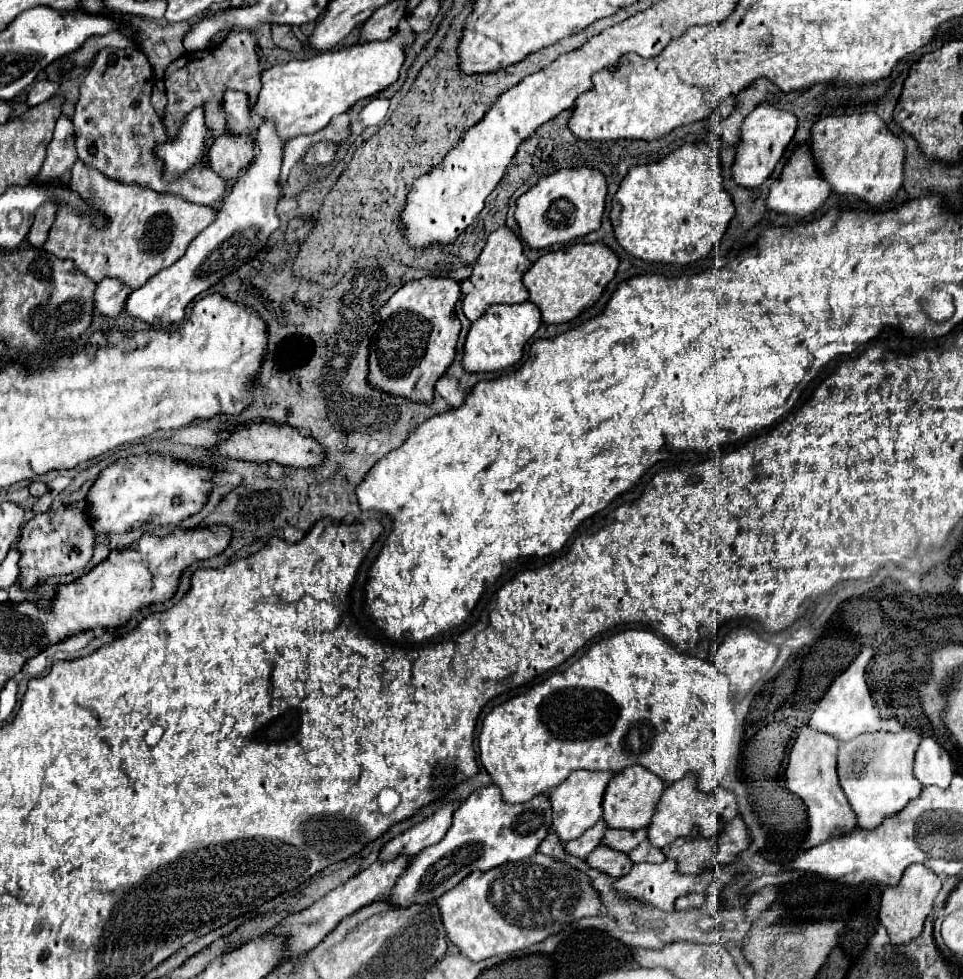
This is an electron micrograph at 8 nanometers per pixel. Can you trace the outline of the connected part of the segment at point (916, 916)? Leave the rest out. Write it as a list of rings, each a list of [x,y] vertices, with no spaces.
[[[915,863],[909,869],[905,869],[899,885],[895,887],[885,887],[883,895],[881,895],[881,907],[879,907],[879,921],[883,923],[883,927],[887,929],[891,941],[895,945],[903,945],[909,943],[911,939],[915,939],[921,929],[923,929],[923,921],[929,915],[933,901],[937,897],[941,889],[941,879],[937,873],[933,873],[927,865]]]

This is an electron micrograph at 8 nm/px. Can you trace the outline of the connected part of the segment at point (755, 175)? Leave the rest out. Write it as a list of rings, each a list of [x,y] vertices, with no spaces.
[[[771,103],[757,105],[745,119],[741,129],[741,141],[737,147],[737,157],[733,163],[733,179],[743,187],[759,187],[775,169],[783,157],[785,147],[793,139],[797,129],[797,117],[789,111],[781,111]]]

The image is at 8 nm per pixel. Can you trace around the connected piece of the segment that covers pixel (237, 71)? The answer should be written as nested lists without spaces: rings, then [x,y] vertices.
[[[231,31],[225,41],[221,41],[217,47],[209,47],[203,51],[193,51],[181,55],[177,61],[173,61],[165,71],[165,89],[167,89],[167,107],[163,115],[165,131],[169,139],[175,139],[179,135],[181,121],[195,109],[205,109],[205,125],[209,127],[209,141],[205,141],[205,149],[201,155],[201,163],[207,165],[209,161],[209,149],[217,137],[221,137],[227,131],[225,125],[225,113],[221,109],[221,99],[225,89],[243,91],[249,97],[249,105],[253,107],[253,101],[257,101],[257,95],[261,91],[261,73],[263,67],[259,63],[257,55],[257,37],[251,31]]]

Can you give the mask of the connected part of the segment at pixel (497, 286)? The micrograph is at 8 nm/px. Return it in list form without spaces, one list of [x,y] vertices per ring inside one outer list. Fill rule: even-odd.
[[[499,227],[487,237],[487,243],[479,255],[479,259],[473,265],[473,275],[469,281],[473,283],[473,291],[465,295],[463,299],[463,313],[469,321],[477,321],[485,309],[493,303],[523,303],[527,301],[527,289],[521,281],[523,273],[531,267],[531,261],[523,253],[523,245],[517,239],[517,235],[507,227]]]

